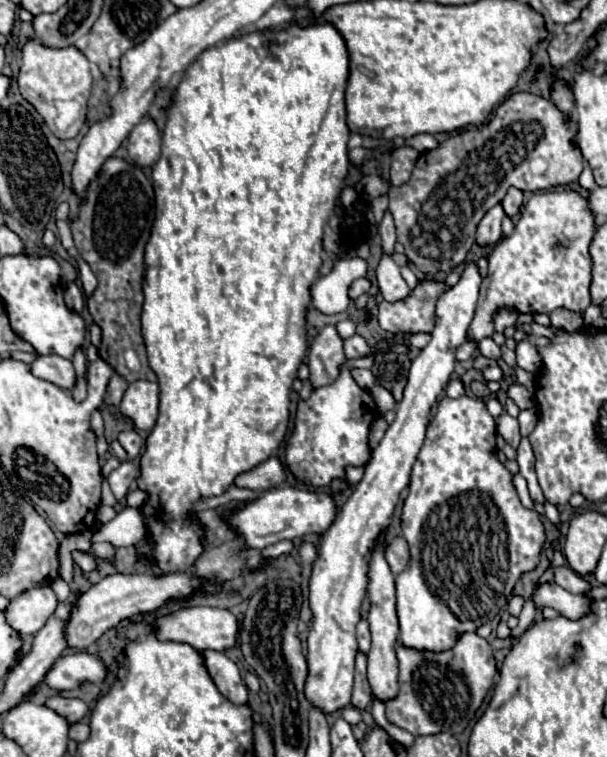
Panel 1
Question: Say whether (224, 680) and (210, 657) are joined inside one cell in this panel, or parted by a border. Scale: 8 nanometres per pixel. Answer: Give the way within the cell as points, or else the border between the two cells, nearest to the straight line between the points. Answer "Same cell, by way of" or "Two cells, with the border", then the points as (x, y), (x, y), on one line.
Same cell, by way of (226, 664)

